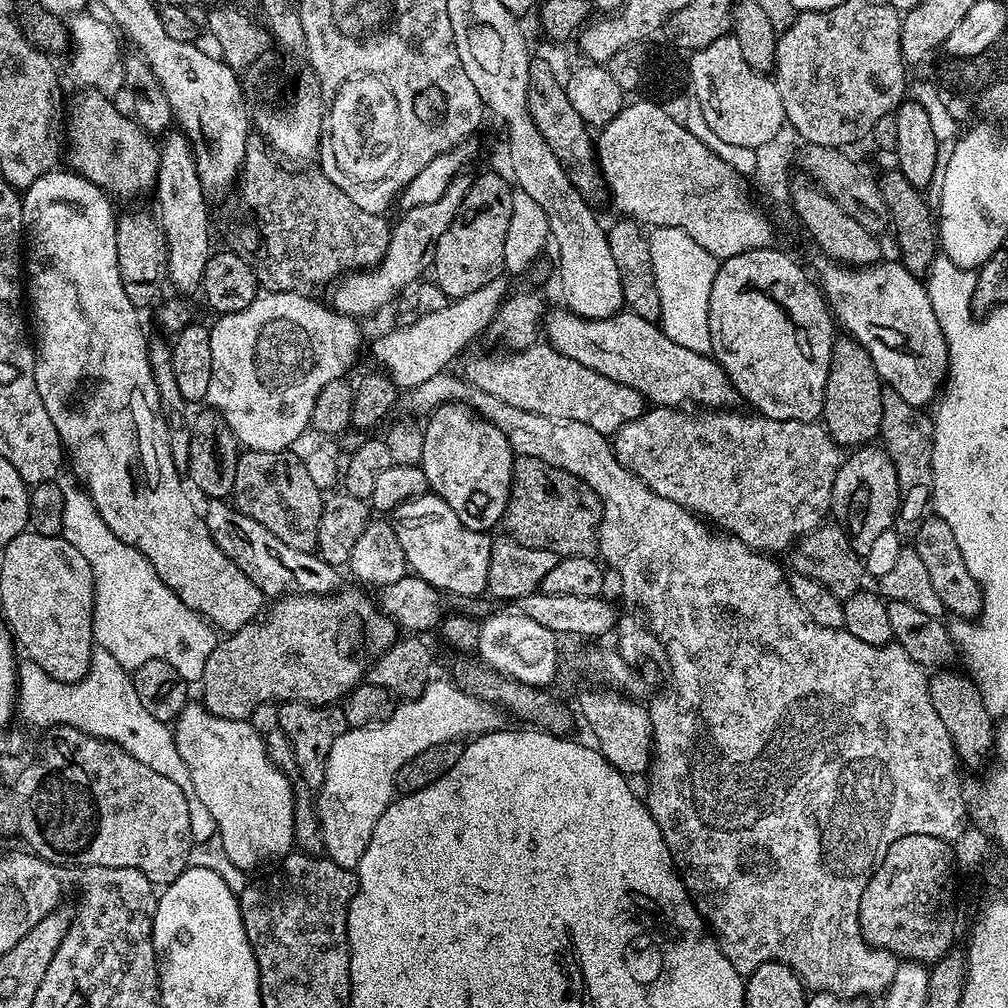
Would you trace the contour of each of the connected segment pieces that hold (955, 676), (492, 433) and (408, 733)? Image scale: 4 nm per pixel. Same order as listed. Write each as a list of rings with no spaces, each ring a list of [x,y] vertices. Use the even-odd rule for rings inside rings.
[[[936,670],[928,676],[928,693],[930,702],[934,702],[934,711],[942,718],[942,726],[946,726],[946,734],[950,734],[952,745],[959,763],[968,768],[985,767],[992,756],[992,743],[996,737],[994,719],[984,705],[985,693],[976,688],[976,683],[969,675],[952,670]],[[985,759],[985,760],[984,760]]]
[[[463,402],[439,405],[423,425],[420,469],[426,474],[429,489],[470,530],[488,532],[504,519],[512,493],[514,453],[506,434],[498,425],[477,414]]]
[[[436,678],[416,699],[397,703],[393,713],[381,724],[349,728],[341,734],[338,742],[334,742],[334,750],[330,750],[324,785],[315,797],[327,859],[355,870],[362,854],[366,854],[366,846],[370,846],[378,818],[382,818],[394,799],[398,770],[410,758],[422,754],[422,750],[430,750],[430,746],[497,731],[501,727],[500,716],[501,709],[496,705],[477,696],[467,696],[455,683],[448,681],[447,684]]]

